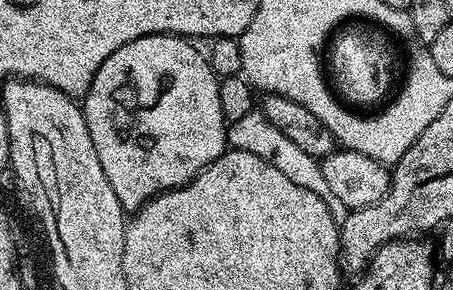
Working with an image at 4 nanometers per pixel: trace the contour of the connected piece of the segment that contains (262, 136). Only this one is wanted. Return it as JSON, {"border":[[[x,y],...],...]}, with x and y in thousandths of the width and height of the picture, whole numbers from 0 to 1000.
{"border":[[[558,383],[541,397],[541,410],[508,421],[501,438],[501,493],[512,514],[550,521],[550,534],[567,534],[567,548],[585,548],[585,562],[603,562],[603,576],[611,576],[620,603],[636,610],[645,631],[658,631],[662,645],[691,659],[691,672],[711,686],[726,714],[740,762],[755,769],[764,755],[770,724],[762,714],[762,700],[753,700],[753,686],[744,686],[744,672],[735,672],[735,659],[726,659],[726,631],[717,631],[717,603],[709,603],[706,559],[698,545],[673,534],[673,521],[664,521],[656,493],[620,466],[620,452],[603,438],[603,424],[581,407],[578,386]]]}

